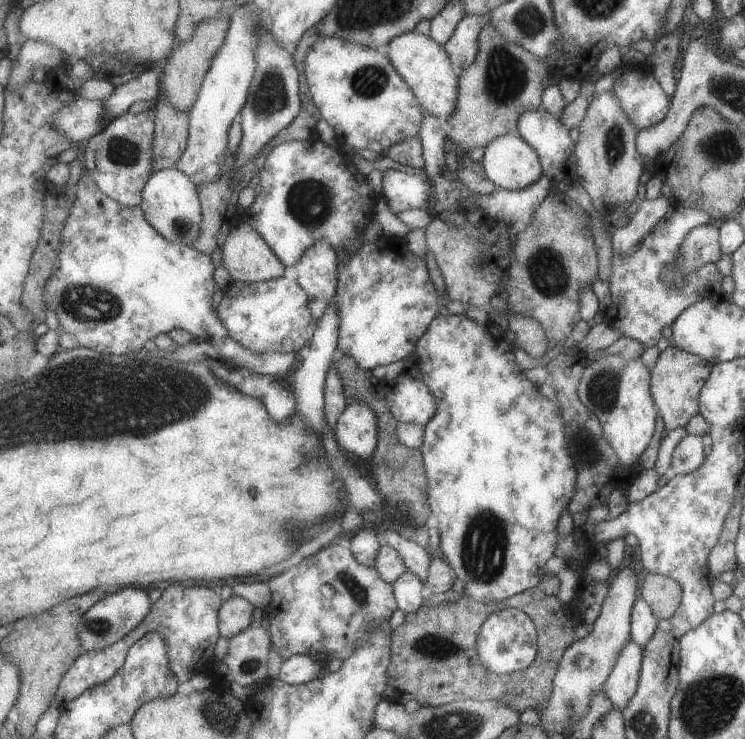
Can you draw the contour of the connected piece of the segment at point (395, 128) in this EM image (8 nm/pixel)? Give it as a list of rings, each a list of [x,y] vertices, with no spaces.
[[[325,37],[319,39],[309,51],[307,73],[314,101],[321,109],[323,118],[333,128],[340,146],[349,145],[357,150],[367,148],[384,157],[393,145],[419,133],[425,112],[416,101],[412,87],[399,74],[383,49],[372,49],[339,37]]]

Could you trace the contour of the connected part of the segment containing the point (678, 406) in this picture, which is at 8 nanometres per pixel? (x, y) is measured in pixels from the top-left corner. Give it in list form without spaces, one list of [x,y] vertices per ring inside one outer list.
[[[673,344],[659,351],[656,363],[650,370],[649,390],[661,416],[664,428],[668,431],[684,427],[691,416],[698,414],[699,390],[709,376],[712,364],[700,356],[685,352]]]

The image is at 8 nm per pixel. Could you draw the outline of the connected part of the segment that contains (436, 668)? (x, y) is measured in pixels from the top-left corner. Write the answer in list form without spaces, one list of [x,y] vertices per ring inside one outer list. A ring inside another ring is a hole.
[[[540,587],[518,592],[502,601],[476,601],[463,596],[455,602],[443,602],[435,607],[421,605],[414,613],[408,614],[405,622],[393,633],[389,682],[391,693],[404,699],[415,699],[421,707],[436,707],[465,699],[493,699],[503,702],[518,714],[525,709],[539,712],[552,693],[552,678],[562,652],[575,642],[576,626],[571,623],[573,617],[577,616],[570,604],[546,595]],[[509,607],[524,612],[535,625],[536,655],[533,662],[522,671],[496,675],[480,663],[476,636],[491,613]]]

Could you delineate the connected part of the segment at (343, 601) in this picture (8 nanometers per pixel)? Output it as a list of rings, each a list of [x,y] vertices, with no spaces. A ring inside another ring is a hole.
[[[330,544],[324,549],[320,549],[319,552],[305,557],[298,565],[291,567],[290,569],[278,574],[275,578],[269,581],[272,588],[273,600],[270,604],[270,611],[268,612],[269,627],[268,631],[272,634],[274,640],[275,650],[281,656],[283,662],[293,658],[297,655],[313,655],[313,658],[323,660],[323,662],[329,662],[329,660],[335,660],[339,658],[342,661],[346,661],[352,656],[365,641],[370,639],[370,635],[374,632],[374,627],[382,627],[384,623],[389,623],[392,620],[392,616],[400,608],[398,600],[395,594],[394,586],[390,582],[387,582],[381,573],[375,567],[370,567],[357,560],[357,557],[353,554],[353,551],[339,544]]]

